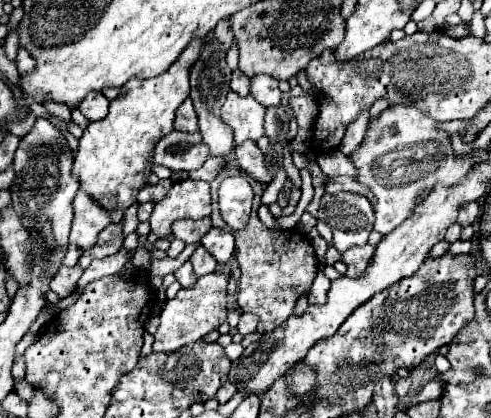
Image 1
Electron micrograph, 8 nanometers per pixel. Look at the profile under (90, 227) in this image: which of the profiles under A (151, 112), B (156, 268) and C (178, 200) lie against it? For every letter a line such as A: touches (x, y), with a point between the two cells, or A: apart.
A: touches (93, 199)
B: apart
C: apart

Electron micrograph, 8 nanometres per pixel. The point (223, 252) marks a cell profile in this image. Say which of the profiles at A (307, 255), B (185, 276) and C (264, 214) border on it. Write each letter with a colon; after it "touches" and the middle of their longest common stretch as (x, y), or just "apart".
A: touches (233, 242)
B: apart
C: apart

